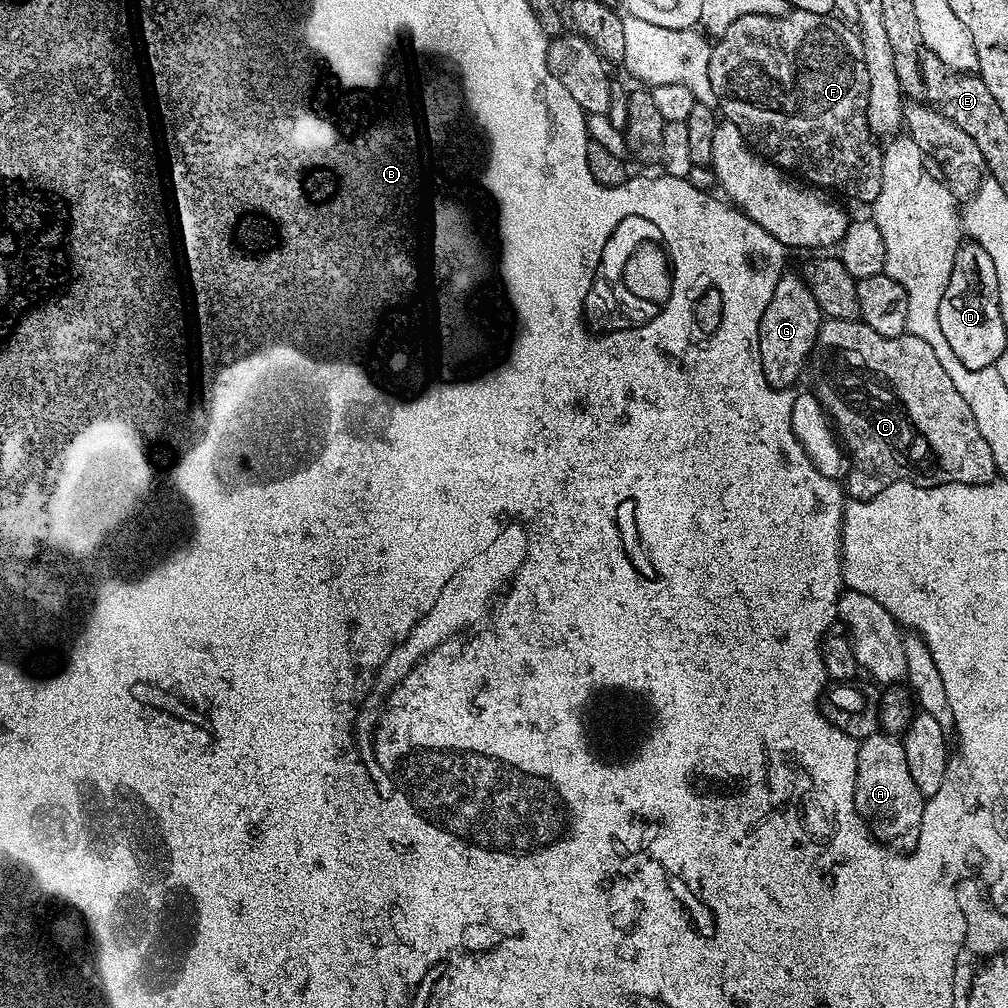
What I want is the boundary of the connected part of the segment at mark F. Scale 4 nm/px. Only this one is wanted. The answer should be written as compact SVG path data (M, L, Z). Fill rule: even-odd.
M793 8L780 16L770 14L746 14L730 23L729 28L712 44L710 54L710 86L712 96L716 100L715 107L723 119L734 122L738 130L742 130L745 140L757 153L771 160L777 168L787 170L807 183L827 190L837 197L845 196L848 200L857 200L864 206L871 205L882 190L882 162L884 153L881 145L874 139L866 122L866 106L870 98L870 74L866 74L866 58L862 58L862 42L860 33L855 27L849 26L843 19L829 14L810 14L806 10Z

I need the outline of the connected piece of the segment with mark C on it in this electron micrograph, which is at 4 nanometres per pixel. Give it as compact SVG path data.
M859 318L854 320L825 319L816 332L816 347L813 348L810 357L810 372L811 368L812 380L816 383L814 393L817 399L820 400L824 411L834 421L839 442L850 461L850 467L846 472L846 492L851 499L869 500L878 494L882 494L882 490L886 490L886 486L890 486L899 480L909 480L913 486L935 486L937 484L990 484L997 479L994 455L991 453L986 438L978 430L978 423L975 421L974 414L971 413L970 406L959 394L954 382L951 381L950 375L946 374L945 367L938 362L937 355L934 354L926 342L922 342L922 338L914 338L907 334L898 338L882 338L882 334L870 330L870 326L866 326L864 321Z

